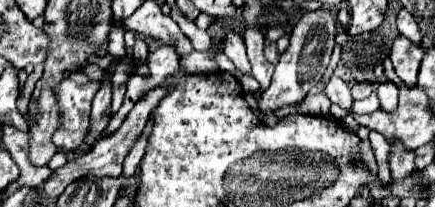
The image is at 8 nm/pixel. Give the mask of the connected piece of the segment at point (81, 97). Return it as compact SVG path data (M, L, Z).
M82 70L78 74L70 74L56 86L56 96L62 112L62 126L54 132L54 144L58 150L76 150L82 146L90 104L94 94L98 92L100 82L90 80Z

